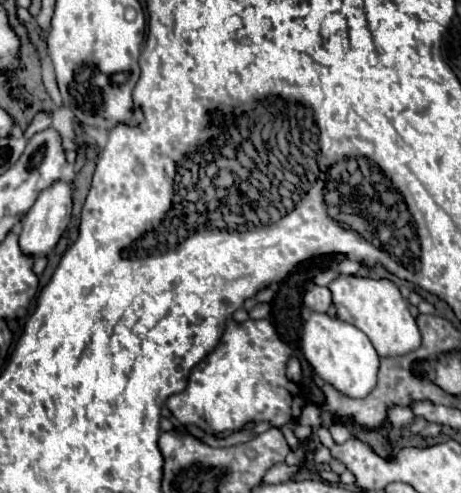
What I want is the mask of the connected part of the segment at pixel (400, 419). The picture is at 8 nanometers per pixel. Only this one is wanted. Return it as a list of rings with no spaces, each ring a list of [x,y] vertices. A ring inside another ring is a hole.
[[[391,406],[387,410],[387,418],[393,426],[409,426],[415,416],[407,406]]]

